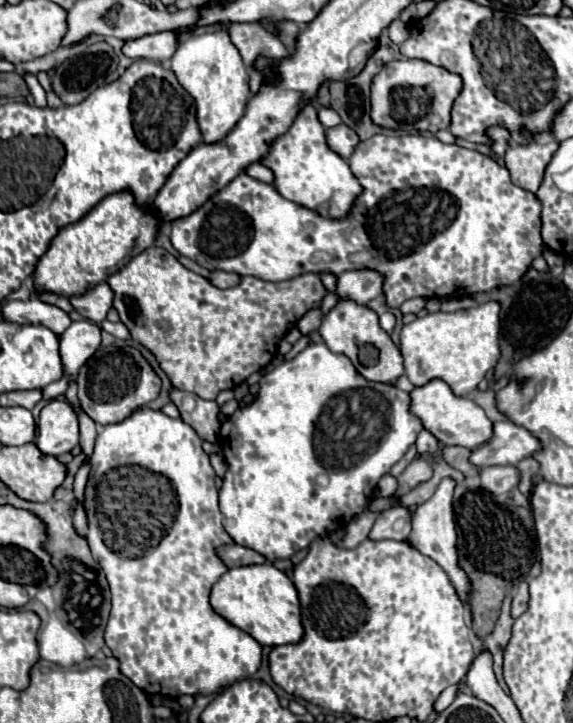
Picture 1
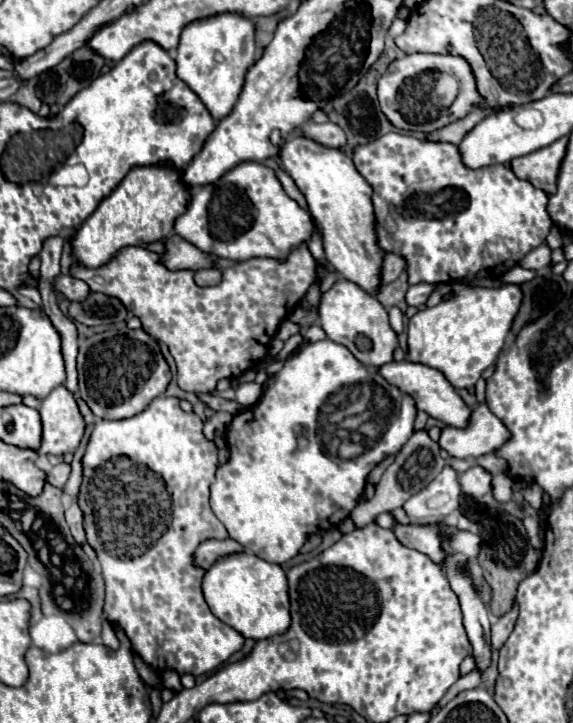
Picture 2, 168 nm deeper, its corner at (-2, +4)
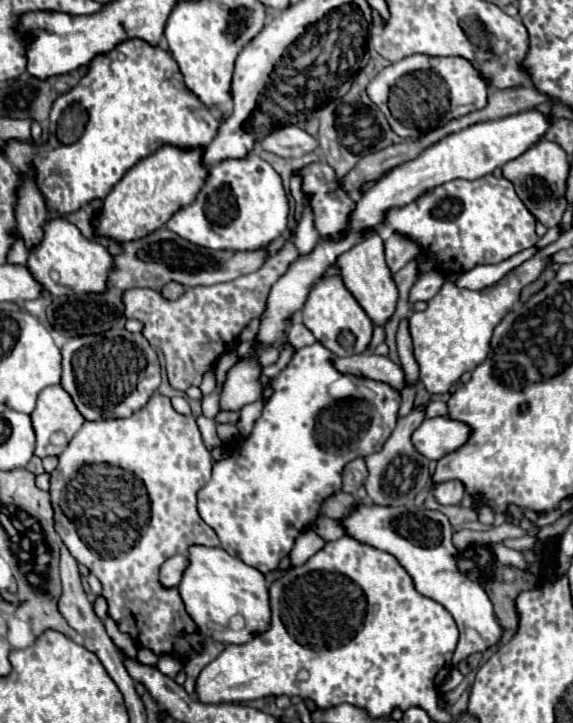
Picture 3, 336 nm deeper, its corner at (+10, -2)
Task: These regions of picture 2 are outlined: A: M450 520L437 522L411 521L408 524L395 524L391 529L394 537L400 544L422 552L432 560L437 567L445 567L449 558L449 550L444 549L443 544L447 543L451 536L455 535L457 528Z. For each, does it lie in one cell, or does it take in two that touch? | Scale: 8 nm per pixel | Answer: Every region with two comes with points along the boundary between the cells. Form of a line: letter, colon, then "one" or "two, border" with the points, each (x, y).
A: one

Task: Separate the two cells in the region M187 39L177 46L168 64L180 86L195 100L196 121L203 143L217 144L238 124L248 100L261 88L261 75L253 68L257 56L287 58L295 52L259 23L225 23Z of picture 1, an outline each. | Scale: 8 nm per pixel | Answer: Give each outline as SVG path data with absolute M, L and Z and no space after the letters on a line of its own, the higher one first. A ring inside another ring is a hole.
M225 23L224 27L249 72L250 95L256 96L262 83L261 75L253 68L257 56L287 58L292 57L295 52L286 48L279 37L267 32L259 23Z
M213 26L205 34L187 39L177 46L168 64L180 86L195 100L196 121L203 143L217 144L244 116L251 98L249 72L224 26Z

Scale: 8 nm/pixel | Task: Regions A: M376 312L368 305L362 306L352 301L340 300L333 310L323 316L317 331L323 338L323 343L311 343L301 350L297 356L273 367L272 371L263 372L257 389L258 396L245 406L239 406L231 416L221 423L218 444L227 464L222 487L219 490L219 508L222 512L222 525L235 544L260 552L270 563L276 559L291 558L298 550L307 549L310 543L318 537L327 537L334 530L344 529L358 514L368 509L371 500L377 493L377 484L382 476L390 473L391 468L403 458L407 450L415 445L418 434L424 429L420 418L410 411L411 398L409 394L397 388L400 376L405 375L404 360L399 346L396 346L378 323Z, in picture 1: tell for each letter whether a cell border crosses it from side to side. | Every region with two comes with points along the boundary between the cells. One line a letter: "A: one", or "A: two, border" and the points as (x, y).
A: two, border (322, 343), (333, 351), (345, 355), (353, 367), (368, 380), (396, 385)

